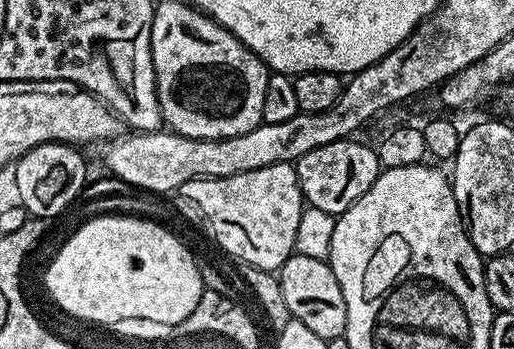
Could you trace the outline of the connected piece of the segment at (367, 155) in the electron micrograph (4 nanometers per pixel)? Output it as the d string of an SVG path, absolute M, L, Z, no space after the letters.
M357 140L323 144L323 148L315 148L315 152L307 152L307 156L297 161L295 165L301 197L308 205L323 208L323 212L336 216L351 208L351 204L355 204L355 200L359 200L363 192L375 184L383 169L376 149L372 145L364 146L361 142L353 141Z

